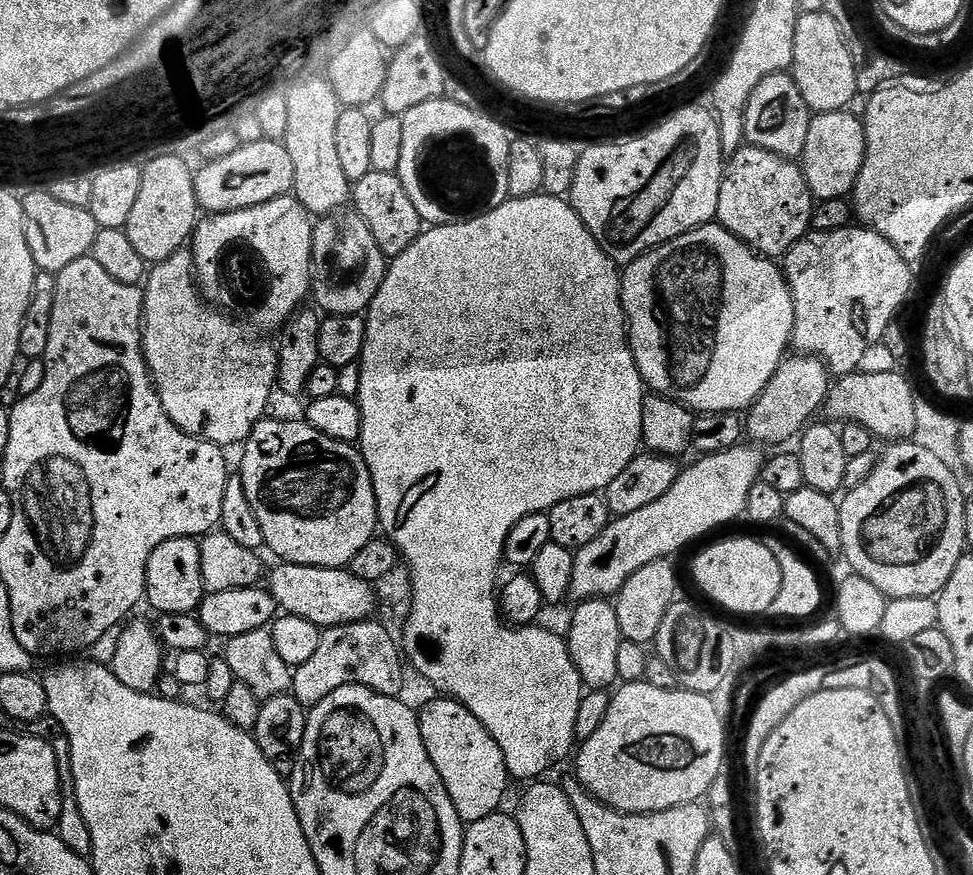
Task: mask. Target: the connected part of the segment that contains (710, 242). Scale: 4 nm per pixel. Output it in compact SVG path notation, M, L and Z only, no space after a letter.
M719 222L704 224L692 232L674 238L668 244L662 244L639 256L623 269L620 281L620 297L624 303L624 318L628 321L628 345L632 347L634 362L638 366L640 376L644 380L644 387L649 393L665 396L677 400L693 413L701 412L734 412L743 413L766 390L766 382L774 378L778 366L784 363L786 353L792 343L794 330L794 298L788 289L788 282L784 278L781 265L775 259L761 256L748 245L743 244L734 234L727 232Z

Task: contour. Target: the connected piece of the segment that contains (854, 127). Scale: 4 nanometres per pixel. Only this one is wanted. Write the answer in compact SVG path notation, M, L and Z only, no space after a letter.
M852 110L842 112L822 112L813 115L810 122L810 131L806 133L806 146L804 153L798 157L799 163L804 169L804 177L810 186L813 197L817 201L843 200L851 197L854 186L858 182L858 174L862 174L862 162L866 158L866 134L864 133L864 121Z

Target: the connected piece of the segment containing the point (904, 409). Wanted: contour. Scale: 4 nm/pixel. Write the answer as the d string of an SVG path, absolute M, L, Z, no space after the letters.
M854 371L848 376L839 377L829 387L826 412L836 422L861 424L870 430L873 437L880 436L884 442L904 442L915 434L915 406L917 397L912 397L908 380L899 371L882 374L864 374Z

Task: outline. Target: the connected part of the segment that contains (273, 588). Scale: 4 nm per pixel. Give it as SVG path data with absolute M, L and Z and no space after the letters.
M283 562L275 566L267 577L266 587L276 599L277 609L289 616L306 618L306 622L314 622L322 630L367 620L378 608L373 585L356 577L347 567L315 568Z

